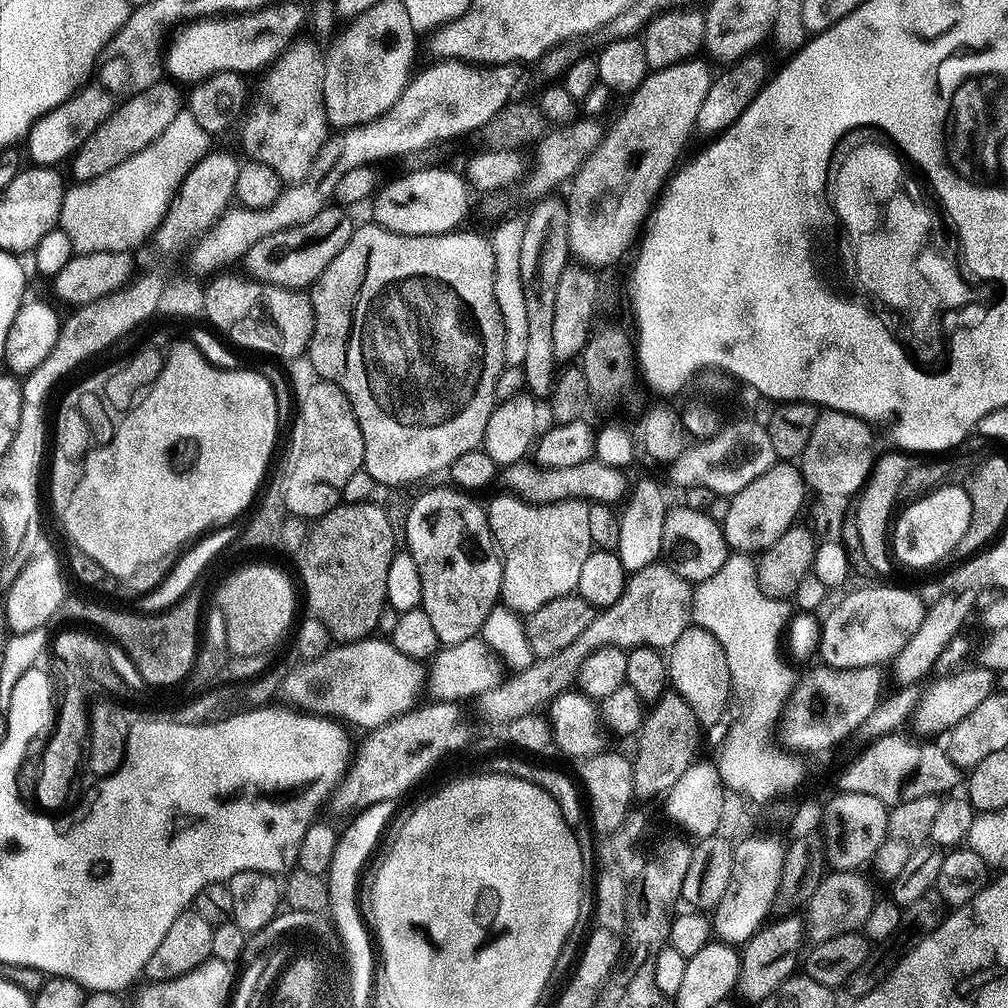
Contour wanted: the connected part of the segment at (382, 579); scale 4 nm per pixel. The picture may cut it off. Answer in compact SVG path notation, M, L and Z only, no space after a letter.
M341 502L336 507L331 508L325 516L319 517L311 525L308 533L308 543L304 545L302 549L302 555L300 560L300 580L304 583L304 592L302 588L302 596L308 599L307 611L311 615L319 618L323 623L332 631L333 637L337 641L347 642L349 640L367 640L377 631L379 626L379 615L386 608L386 573L390 570L390 562L395 558L398 551L398 532L392 529L392 520L379 508L376 504L347 504L347 502Z

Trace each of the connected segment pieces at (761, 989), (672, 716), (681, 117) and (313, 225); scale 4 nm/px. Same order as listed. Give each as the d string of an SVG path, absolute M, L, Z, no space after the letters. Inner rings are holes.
M784 914L781 920L773 919L765 923L739 949L740 983L739 995L754 998L753 1001L765 1000L782 982L786 982L801 967L802 953L805 951L806 920L800 914ZM800 915L800 916L796 916ZM773 923L773 924L772 924ZM801 951L801 952L800 952Z
M666 690L647 709L644 724L634 737L636 756L631 757L634 770L634 790L639 799L648 800L659 792L672 789L697 759L702 727L686 699L675 690Z
M700 59L682 60L674 66L649 71L644 81L632 89L627 97L628 105L621 110L620 117L613 124L607 125L602 142L587 156L583 166L572 177L570 187L567 189L568 196L566 195L568 247L585 265L601 270L600 268L614 263L623 254L628 246L628 239L632 236L632 227L636 223L637 225L641 223L650 201L657 195L658 189L677 165L676 158L687 146L692 132L694 133L698 110L702 110L702 101L710 91L714 79L714 72L708 69L709 61Z
M326 206L305 224L270 234L262 238L262 242L254 242L246 257L247 271L255 279L266 284L277 284L279 288L304 290L315 284L322 270L330 266L338 250L342 250L342 246L346 246L352 237L354 221L344 213L347 211L343 207L332 207Z

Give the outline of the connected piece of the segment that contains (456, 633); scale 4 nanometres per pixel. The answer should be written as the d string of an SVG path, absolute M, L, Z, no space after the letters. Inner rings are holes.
M455 487L428 488L408 508L402 540L422 574L422 606L441 645L477 639L486 614L497 607L504 581L504 561L488 525L483 503Z

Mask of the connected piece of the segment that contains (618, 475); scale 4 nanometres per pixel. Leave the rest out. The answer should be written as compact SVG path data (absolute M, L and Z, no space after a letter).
M525 458L516 464L505 467L502 472L502 480L508 483L507 491L511 495L519 496L528 504L557 504L559 500L582 500L593 504L602 503L608 505L619 505L621 501L629 495L630 480L627 480L625 469L615 468L606 462L598 459L578 462L578 466L562 466L561 468L551 468L537 464L535 459Z

